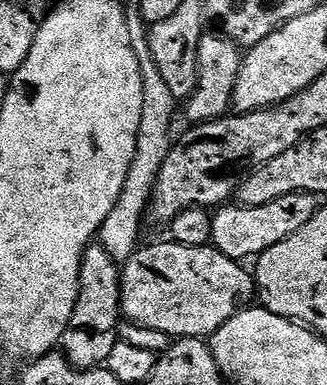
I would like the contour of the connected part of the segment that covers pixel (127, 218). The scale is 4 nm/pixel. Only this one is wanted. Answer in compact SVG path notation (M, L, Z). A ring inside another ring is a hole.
M144 26L132 28L133 52L141 70L143 87L143 117L139 121L139 137L135 145L135 157L131 161L131 169L127 169L127 181L123 181L123 193L119 193L119 201L115 201L115 209L103 221L97 231L96 242L107 249L107 257L111 257L118 265L125 264L139 250L141 239L141 222L147 219L149 203L153 200L153 186L157 183L159 169L163 169L163 161L167 161L171 138L169 130L173 127L173 114L178 114L179 101L167 89L159 69L155 69L155 61L151 57L149 36Z

